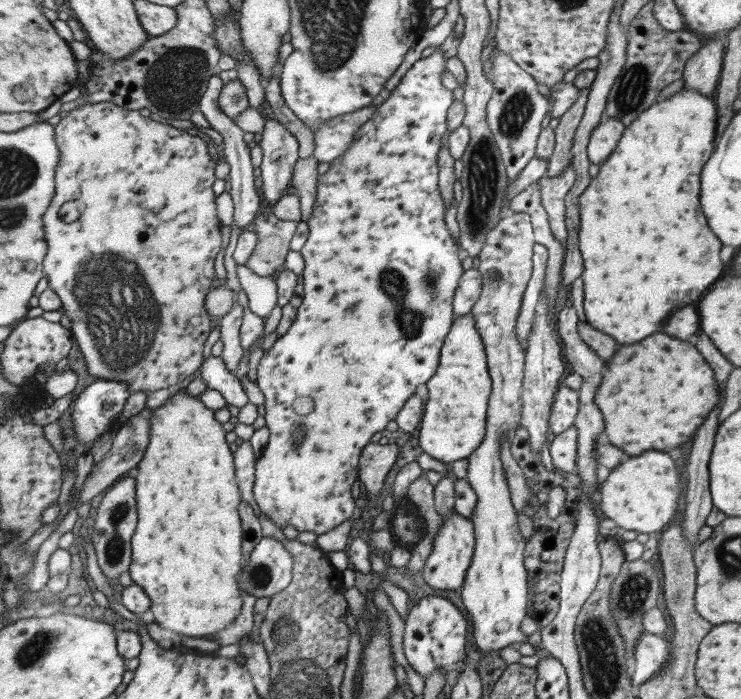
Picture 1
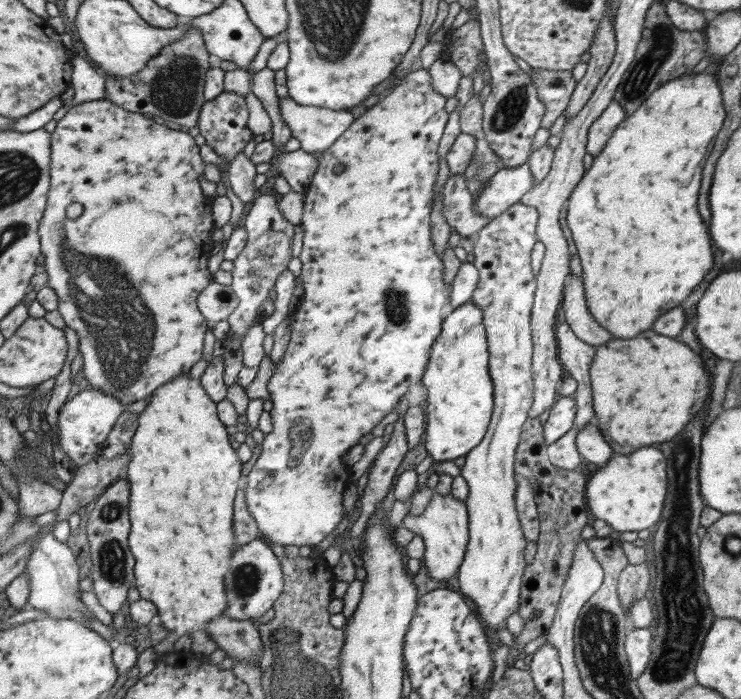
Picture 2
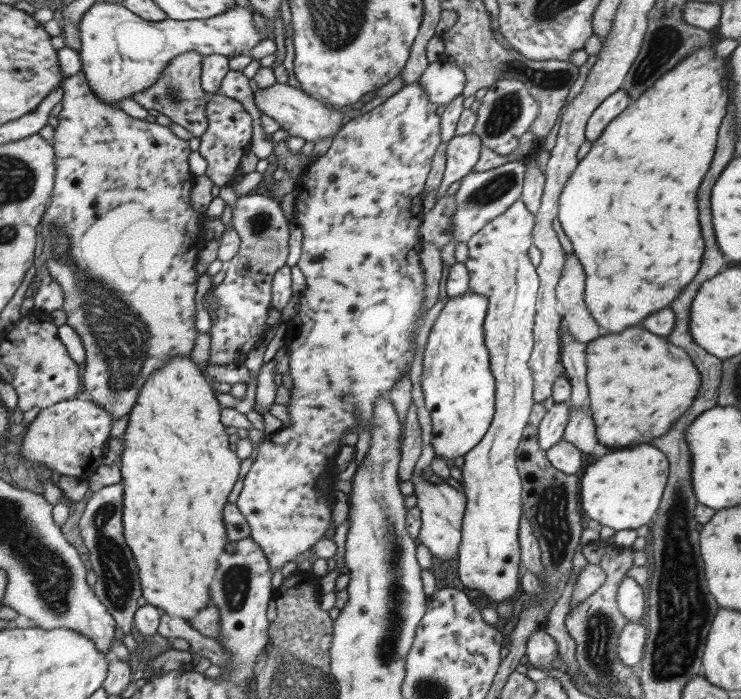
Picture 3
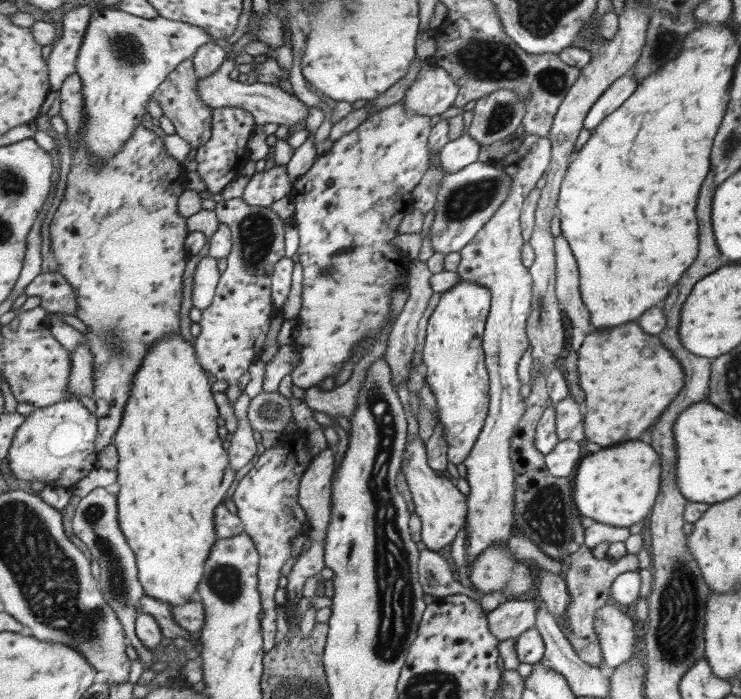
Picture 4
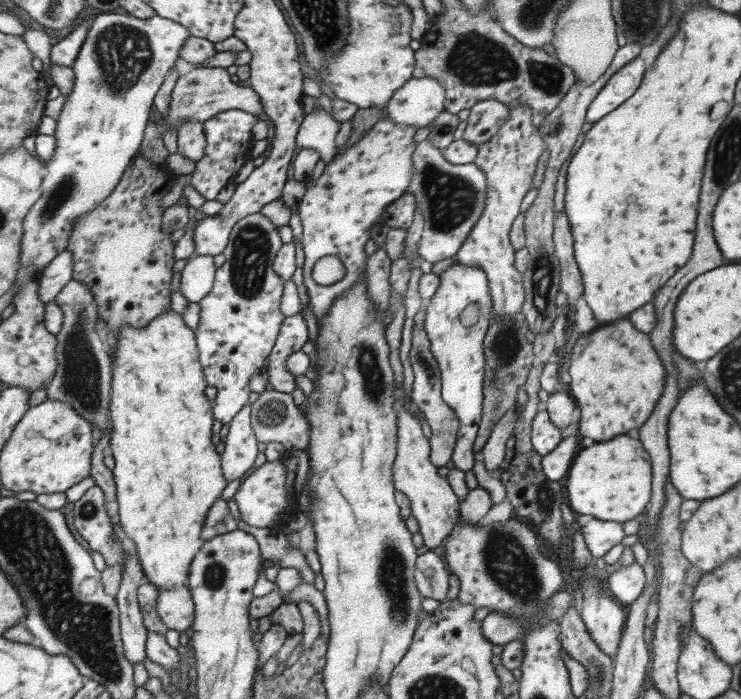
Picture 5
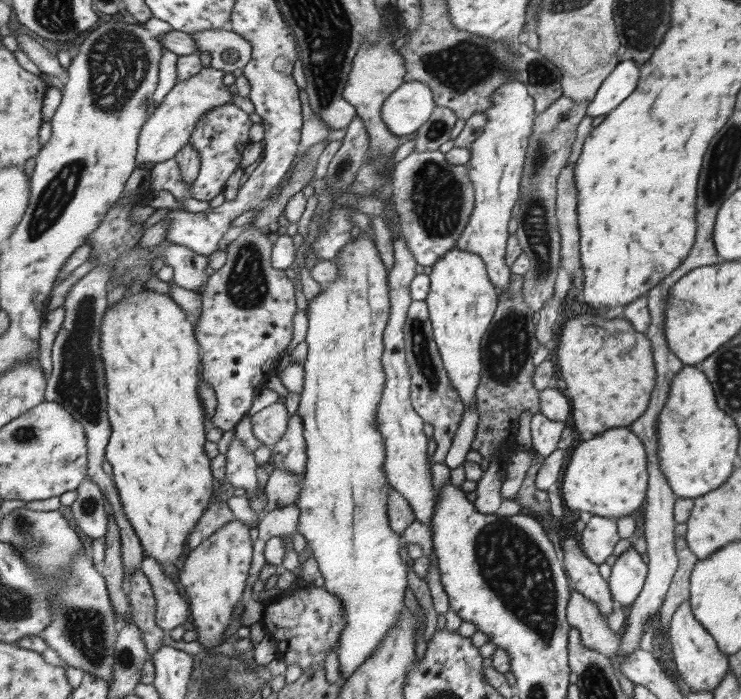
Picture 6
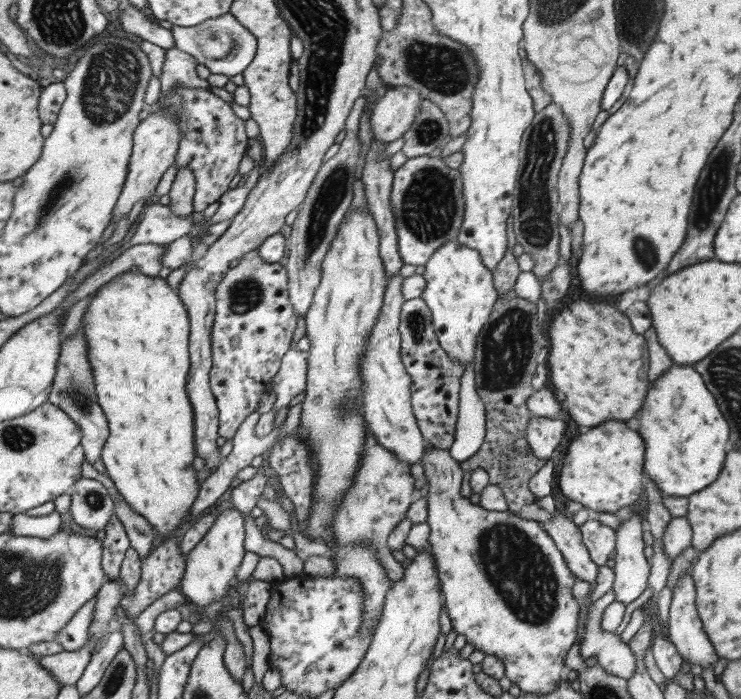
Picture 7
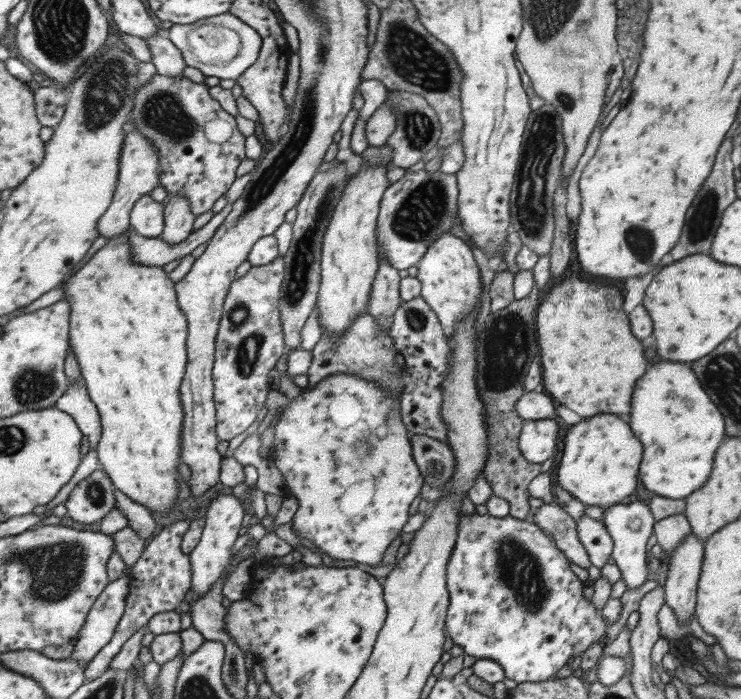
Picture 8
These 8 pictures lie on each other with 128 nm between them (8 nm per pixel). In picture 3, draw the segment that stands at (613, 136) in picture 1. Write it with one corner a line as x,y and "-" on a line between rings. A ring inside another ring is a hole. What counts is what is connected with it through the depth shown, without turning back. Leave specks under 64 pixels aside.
618,89
614,94
605,98
590,115
585,130
585,138
591,143
596,142
608,123
629,105
630,100
630,95
622,89

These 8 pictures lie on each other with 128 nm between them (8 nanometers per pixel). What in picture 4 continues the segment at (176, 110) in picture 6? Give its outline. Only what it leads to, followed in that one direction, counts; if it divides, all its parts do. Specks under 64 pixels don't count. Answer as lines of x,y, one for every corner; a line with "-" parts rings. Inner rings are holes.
233,56
226,58
221,67
209,77
199,78
195,89
201,98
201,101
211,109
224,108
232,106
242,108
252,113
256,125
276,123
280,127
292,127
299,125
299,128
307,128
307,118
309,117
309,108
300,101
296,95
286,93
275,84
258,83
253,80
241,83
230,78
230,71
235,68
-
304,120
303,124
298,124

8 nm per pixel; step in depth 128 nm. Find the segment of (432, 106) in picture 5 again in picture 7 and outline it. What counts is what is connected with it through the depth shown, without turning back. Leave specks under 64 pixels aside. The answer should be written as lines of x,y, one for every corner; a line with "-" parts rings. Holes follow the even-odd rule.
389,86
386,94
375,104
371,131
376,141
390,143
404,137
421,107
420,93
407,86

